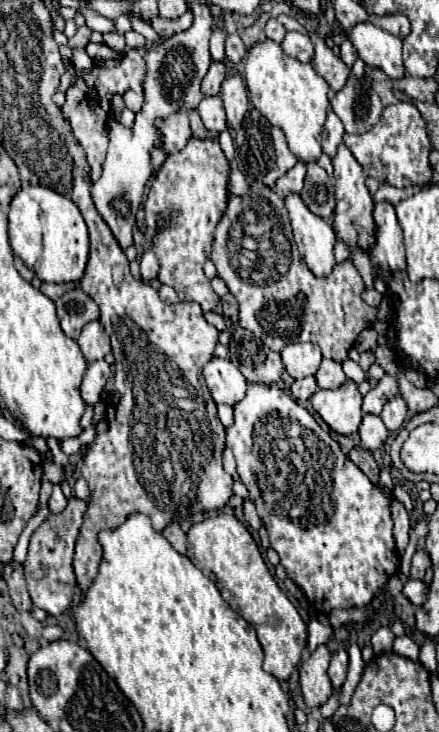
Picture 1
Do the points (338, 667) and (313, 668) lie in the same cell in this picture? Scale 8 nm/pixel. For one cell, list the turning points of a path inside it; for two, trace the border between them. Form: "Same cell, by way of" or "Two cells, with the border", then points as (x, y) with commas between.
Two cells, with the border (331, 650), (331, 659), (328, 669), (328, 675), (331, 679), (332, 685), (334, 686), (335, 690)

